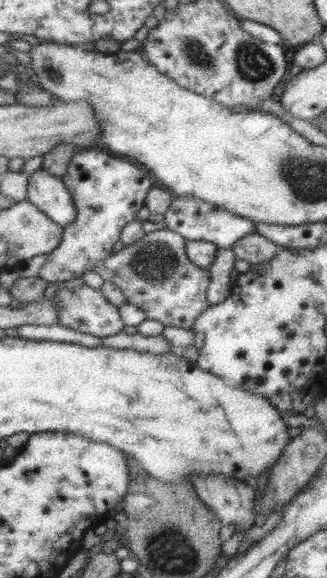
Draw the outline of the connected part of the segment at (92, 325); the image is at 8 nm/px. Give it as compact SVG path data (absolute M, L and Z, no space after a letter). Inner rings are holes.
M87 285L62 288L57 295L57 324L69 330L95 337L105 337L122 332L118 307L105 301L100 290Z

